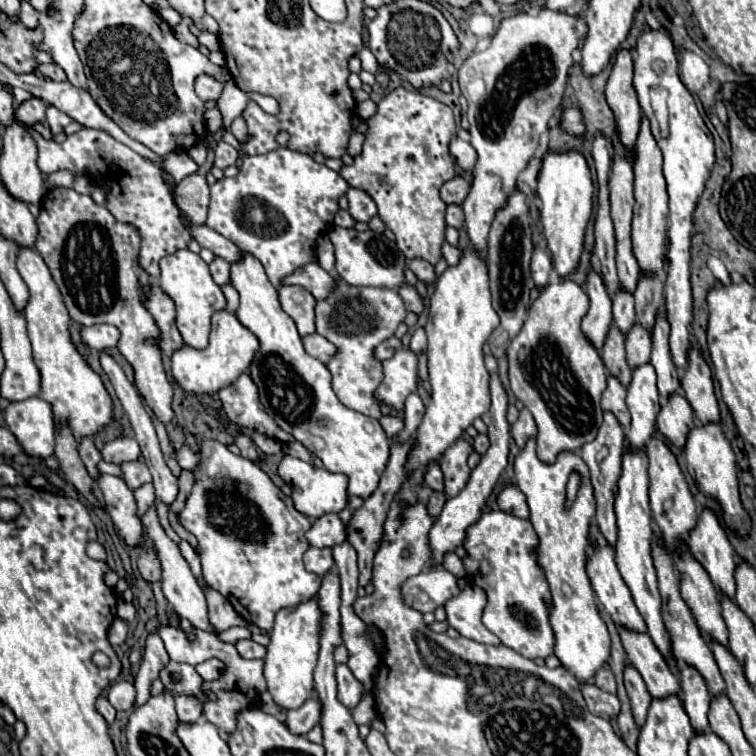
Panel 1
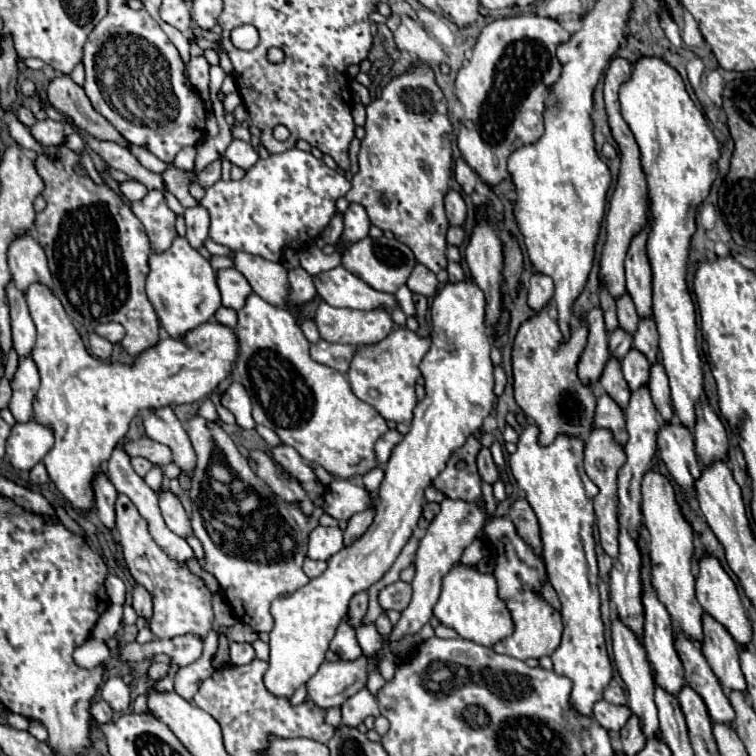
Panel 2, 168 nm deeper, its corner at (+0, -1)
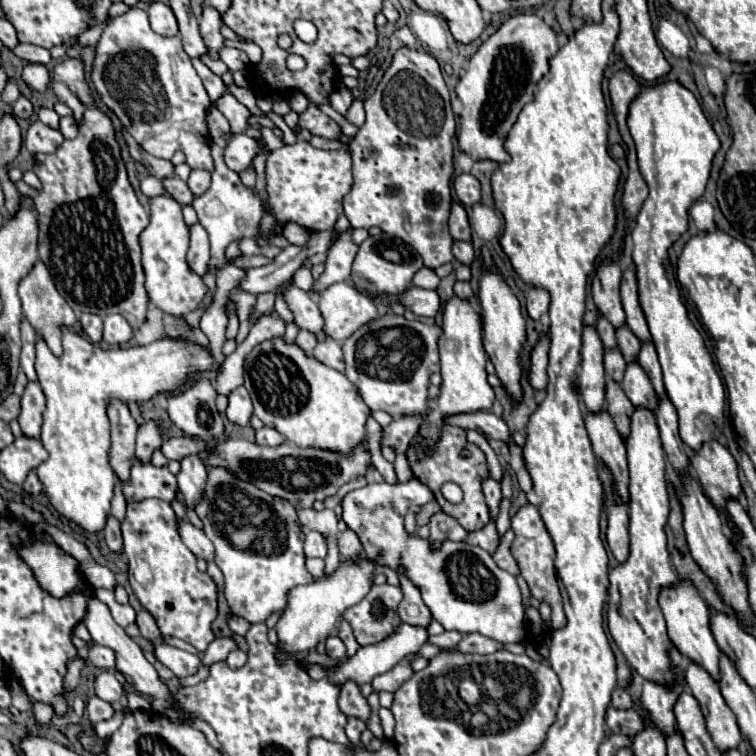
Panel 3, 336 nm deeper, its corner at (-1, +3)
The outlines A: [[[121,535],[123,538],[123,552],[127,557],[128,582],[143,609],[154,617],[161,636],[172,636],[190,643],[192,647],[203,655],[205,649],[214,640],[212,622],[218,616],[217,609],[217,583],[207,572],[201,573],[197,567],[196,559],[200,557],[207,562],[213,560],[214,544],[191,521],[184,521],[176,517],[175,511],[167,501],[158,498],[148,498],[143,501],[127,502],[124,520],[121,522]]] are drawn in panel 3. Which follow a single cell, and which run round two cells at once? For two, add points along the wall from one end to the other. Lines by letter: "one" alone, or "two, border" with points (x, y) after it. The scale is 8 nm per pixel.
A: two, border (177, 517), (176, 531), (183, 544), (196, 558)

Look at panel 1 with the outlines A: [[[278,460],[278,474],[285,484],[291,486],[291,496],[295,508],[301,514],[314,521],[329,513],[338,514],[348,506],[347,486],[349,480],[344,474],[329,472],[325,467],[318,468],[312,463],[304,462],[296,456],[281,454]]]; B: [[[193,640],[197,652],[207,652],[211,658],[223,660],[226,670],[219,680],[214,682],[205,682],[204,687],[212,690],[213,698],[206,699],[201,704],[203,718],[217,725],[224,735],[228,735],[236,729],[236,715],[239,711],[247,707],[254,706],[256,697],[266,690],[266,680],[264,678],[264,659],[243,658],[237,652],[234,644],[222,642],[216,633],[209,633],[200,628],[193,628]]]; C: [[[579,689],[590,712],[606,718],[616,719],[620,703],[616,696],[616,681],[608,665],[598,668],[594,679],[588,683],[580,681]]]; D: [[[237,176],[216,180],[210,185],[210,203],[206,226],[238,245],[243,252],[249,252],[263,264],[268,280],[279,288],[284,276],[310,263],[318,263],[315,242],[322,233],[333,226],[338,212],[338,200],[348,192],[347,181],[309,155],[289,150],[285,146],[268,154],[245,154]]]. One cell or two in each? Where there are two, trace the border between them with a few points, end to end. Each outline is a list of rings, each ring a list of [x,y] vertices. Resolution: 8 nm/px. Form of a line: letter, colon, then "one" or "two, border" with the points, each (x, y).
A: one
B: one
C: two, border (593, 680), (603, 690), (615, 694)
D: one

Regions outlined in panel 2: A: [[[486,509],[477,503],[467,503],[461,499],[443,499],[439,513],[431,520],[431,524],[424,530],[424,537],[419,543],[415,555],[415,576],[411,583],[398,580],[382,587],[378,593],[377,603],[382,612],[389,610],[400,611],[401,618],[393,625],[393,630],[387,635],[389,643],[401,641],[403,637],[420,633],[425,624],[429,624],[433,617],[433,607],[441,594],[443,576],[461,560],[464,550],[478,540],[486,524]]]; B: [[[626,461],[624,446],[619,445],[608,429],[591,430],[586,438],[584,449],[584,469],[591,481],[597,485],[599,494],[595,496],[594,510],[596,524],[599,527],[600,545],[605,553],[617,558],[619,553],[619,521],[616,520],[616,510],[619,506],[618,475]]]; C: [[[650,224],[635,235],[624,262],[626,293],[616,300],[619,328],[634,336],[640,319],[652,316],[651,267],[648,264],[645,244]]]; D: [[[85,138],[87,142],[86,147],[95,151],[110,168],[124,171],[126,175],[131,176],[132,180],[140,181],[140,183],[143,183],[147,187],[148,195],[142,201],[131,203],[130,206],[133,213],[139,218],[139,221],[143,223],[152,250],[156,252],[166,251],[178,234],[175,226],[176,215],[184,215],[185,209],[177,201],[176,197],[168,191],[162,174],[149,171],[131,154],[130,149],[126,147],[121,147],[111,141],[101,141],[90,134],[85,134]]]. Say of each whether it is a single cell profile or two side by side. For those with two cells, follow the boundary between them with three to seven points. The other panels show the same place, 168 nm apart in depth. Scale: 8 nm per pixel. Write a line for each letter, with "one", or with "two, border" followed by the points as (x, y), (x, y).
A: two, border (410, 583), (410, 601), (401, 612)
B: one
C: two, border (626, 291), (633, 302), (636, 314), (640, 318)
D: two, border (148, 190), (157, 189), (162, 194), (166, 204), (176, 214)

